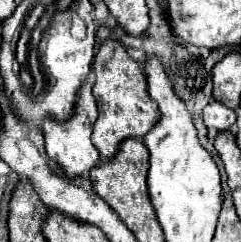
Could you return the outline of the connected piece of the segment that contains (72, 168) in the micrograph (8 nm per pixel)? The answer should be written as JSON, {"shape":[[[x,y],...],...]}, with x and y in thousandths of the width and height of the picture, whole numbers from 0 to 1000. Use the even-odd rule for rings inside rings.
{"shape":[[[369,310],[369,343],[353,343],[353,360],[336,360],[336,409],[328,409],[320,459],[311,459],[303,492],[286,492],[286,508],[253,508],[253,517],[187,508],[187,533],[178,533],[187,616],[195,616],[203,657],[237,665],[286,740],[361,723],[411,674],[411,624],[378,591],[378,525],[402,492],[402,426],[378,384],[378,351],[386,351],[386,310]]]}

